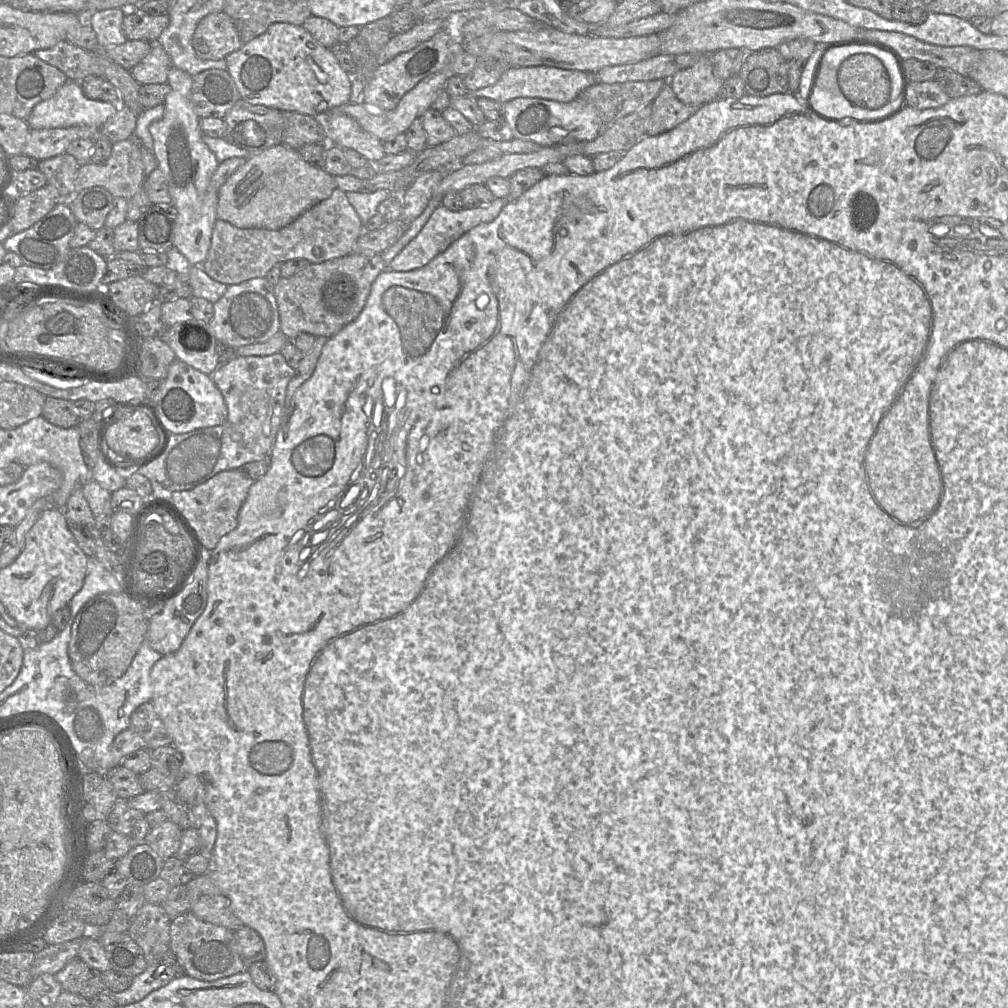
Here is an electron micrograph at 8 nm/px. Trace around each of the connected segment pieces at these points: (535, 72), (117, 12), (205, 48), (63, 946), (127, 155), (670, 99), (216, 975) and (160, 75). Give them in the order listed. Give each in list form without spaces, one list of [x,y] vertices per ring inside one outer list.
[[[550,66],[509,67],[493,85],[468,93],[478,99],[485,97],[500,104],[516,98],[543,98],[568,103],[575,100],[586,88],[597,84],[595,73],[567,70]]]
[[[113,8],[97,11],[84,17],[84,22],[91,25],[97,35],[99,48],[110,48],[128,40],[122,29],[126,11],[126,9]]]
[[[220,11],[198,22],[192,45],[199,59],[217,61],[239,50],[243,43],[230,16]]]
[[[82,938],[47,945],[43,950],[35,953],[35,959],[31,966],[31,976],[36,978],[48,973],[55,975],[71,960],[78,957]]]
[[[130,139],[115,142],[109,158],[104,163],[92,163],[91,161],[80,167],[74,180],[74,193],[86,188],[100,186],[107,189],[111,195],[131,199],[145,182],[145,167],[140,149]]]
[[[667,83],[651,103],[652,113],[646,136],[657,136],[668,132],[691,117],[700,106],[683,104]]]
[[[191,911],[185,912],[171,921],[170,949],[176,955],[185,974],[203,981],[215,981],[237,973],[247,971],[237,945],[234,931],[223,926],[205,922]]]
[[[152,43],[149,54],[131,70],[131,74],[141,85],[164,84],[167,83],[171,67],[165,49],[158,43]]]

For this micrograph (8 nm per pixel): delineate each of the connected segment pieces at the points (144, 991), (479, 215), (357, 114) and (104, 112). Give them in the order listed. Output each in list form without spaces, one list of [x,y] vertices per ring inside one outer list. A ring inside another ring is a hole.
[[[162,964],[147,966],[145,971],[133,978],[131,986],[123,992],[111,993],[119,1006],[133,1004],[144,999],[152,991],[168,984],[175,977],[166,973]]]
[[[495,198],[489,205],[460,211],[451,211],[442,205],[438,206],[418,235],[394,257],[389,269],[406,272],[424,267],[469,230],[479,224],[492,222],[499,215],[506,201],[506,199]]]
[[[449,60],[439,71],[428,75],[418,82],[410,91],[405,93],[398,105],[389,111],[381,110],[374,106],[361,103],[346,103],[339,107],[331,109],[329,112],[341,112],[353,118],[359,126],[366,132],[378,138],[381,142],[386,142],[395,136],[405,133],[411,123],[421,117],[421,115],[430,108],[432,99],[438,90],[444,88],[446,81],[453,76],[452,70],[449,68]]]
[[[68,80],[56,94],[38,103],[32,110],[27,123],[31,129],[66,128],[72,126],[90,126],[101,128],[119,108],[118,104],[88,98],[81,83]]]

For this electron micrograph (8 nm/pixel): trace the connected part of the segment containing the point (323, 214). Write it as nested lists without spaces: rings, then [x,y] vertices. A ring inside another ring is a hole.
[[[336,188],[332,195],[309,210],[293,223],[280,230],[240,229],[217,220],[211,246],[202,267],[213,280],[227,286],[264,278],[276,265],[294,259],[305,259],[311,264],[340,258],[353,253],[354,244],[364,232],[364,224],[349,203],[346,193]]]

